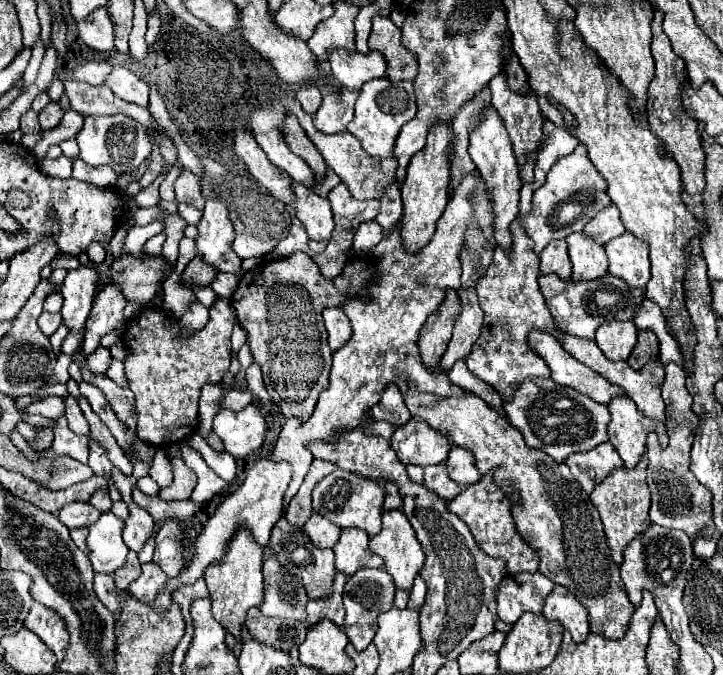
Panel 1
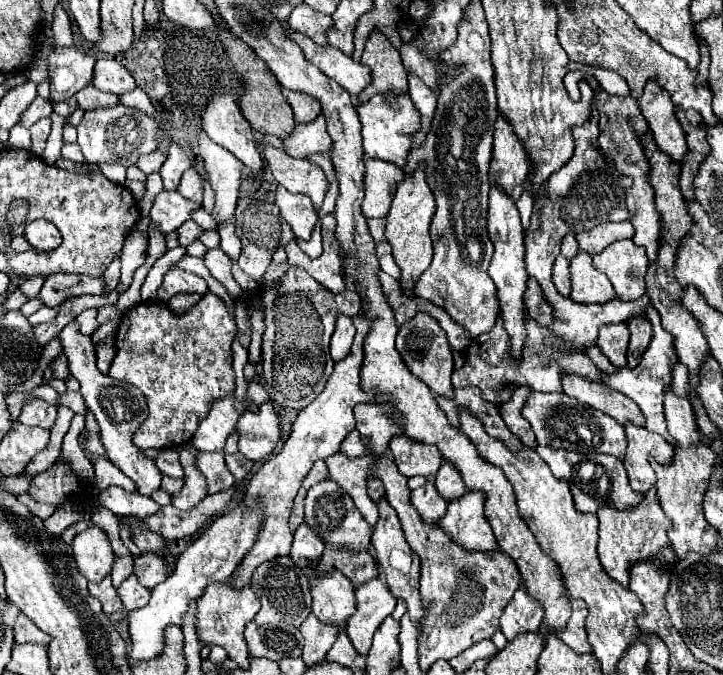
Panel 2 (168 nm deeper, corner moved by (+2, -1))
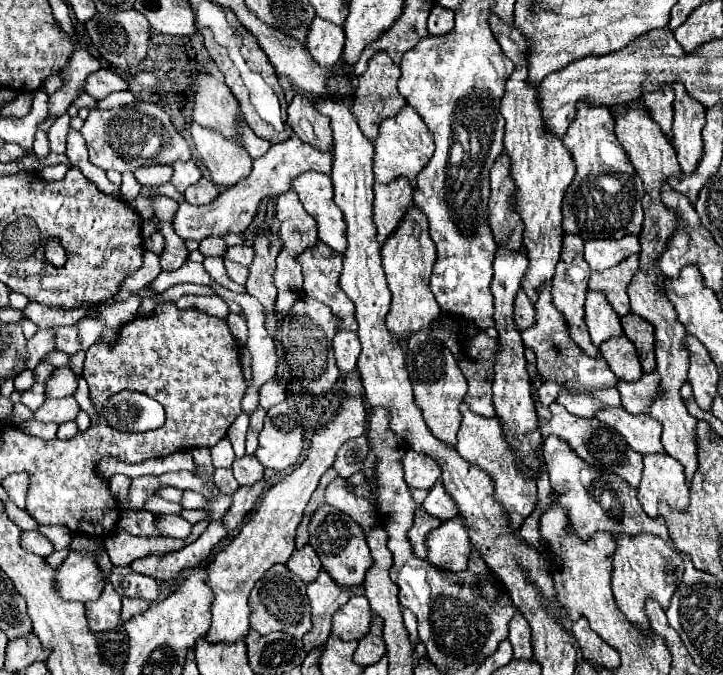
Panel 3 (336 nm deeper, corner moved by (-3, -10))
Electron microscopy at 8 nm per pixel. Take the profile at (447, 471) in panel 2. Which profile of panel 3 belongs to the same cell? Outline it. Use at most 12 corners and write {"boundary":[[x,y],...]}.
{"boundary":[[441,482],[429,490],[423,508],[441,522],[459,512]]}

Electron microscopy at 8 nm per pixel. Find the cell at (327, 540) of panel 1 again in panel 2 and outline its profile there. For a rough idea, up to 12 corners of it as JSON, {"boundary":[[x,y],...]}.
{"boundary":[[306,523],[294,533],[292,561],[318,563],[324,541]]}

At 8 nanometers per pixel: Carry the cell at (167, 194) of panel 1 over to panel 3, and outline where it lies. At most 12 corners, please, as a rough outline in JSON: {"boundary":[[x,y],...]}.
{"boundary":[[193,160],[173,164],[171,184],[185,192],[201,180],[201,172]]}

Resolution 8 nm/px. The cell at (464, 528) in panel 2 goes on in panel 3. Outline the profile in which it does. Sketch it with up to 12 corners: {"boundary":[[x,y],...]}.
{"boundary":[[461,516],[429,532],[427,560],[449,572],[473,550]]}

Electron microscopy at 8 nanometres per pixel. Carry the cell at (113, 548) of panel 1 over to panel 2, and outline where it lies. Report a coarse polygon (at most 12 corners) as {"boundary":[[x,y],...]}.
{"boundary":[[92,525],[72,541],[80,573],[102,581],[114,565],[108,535]]}

